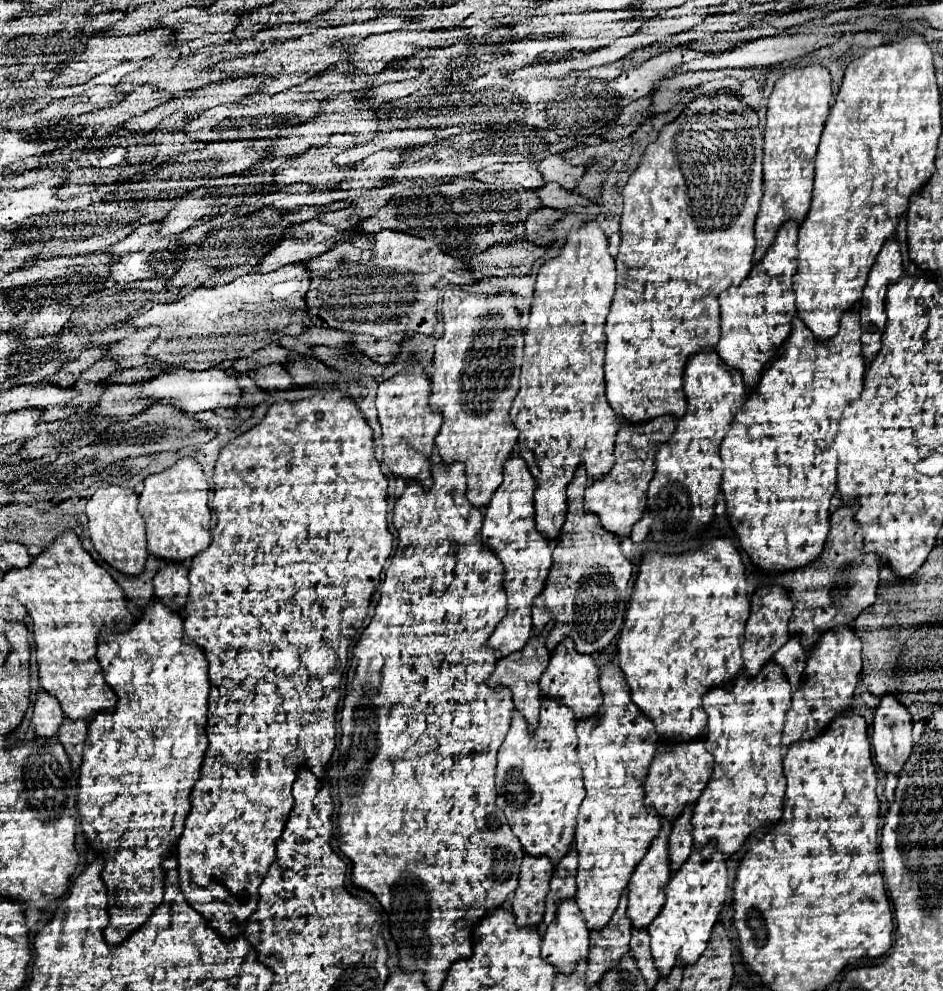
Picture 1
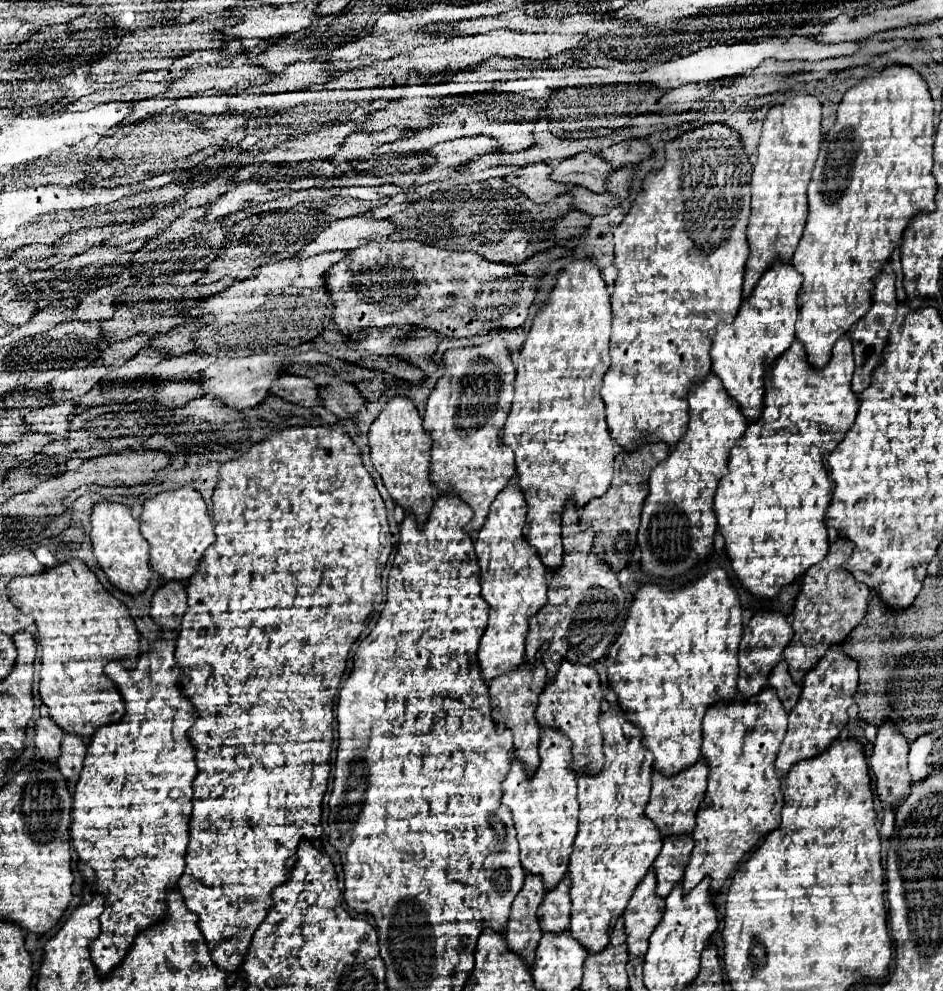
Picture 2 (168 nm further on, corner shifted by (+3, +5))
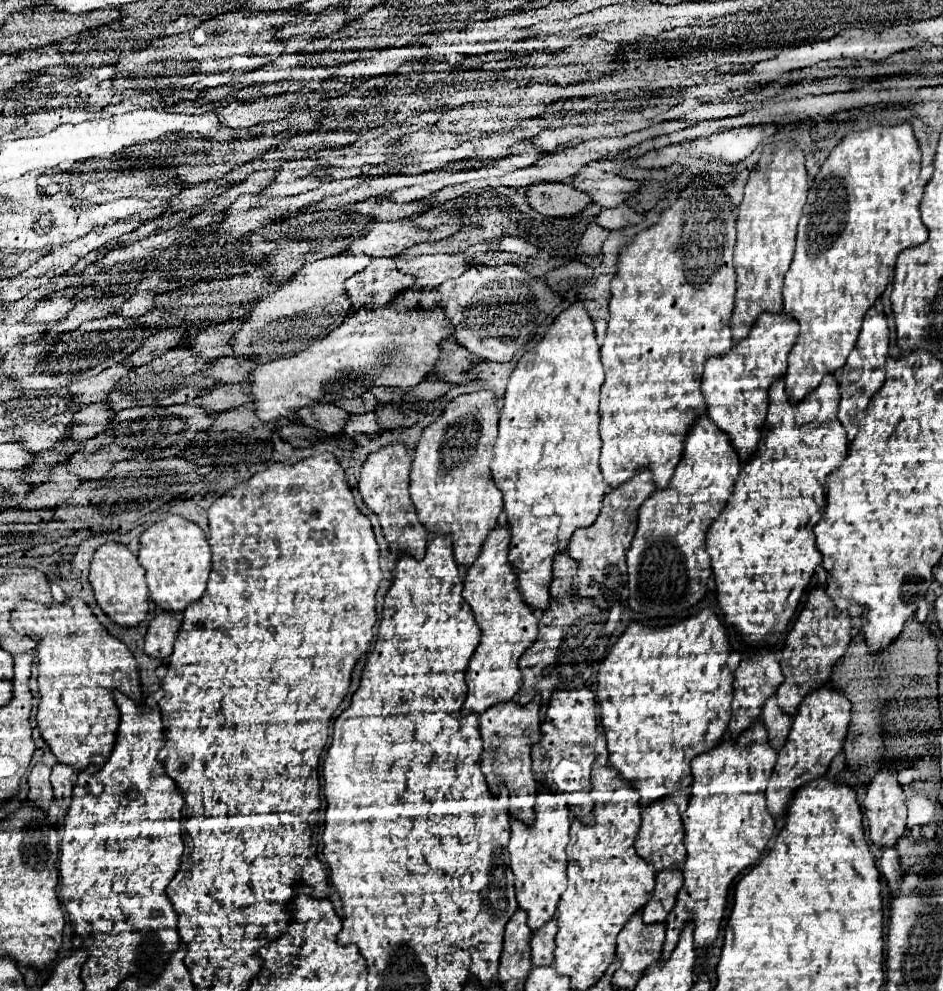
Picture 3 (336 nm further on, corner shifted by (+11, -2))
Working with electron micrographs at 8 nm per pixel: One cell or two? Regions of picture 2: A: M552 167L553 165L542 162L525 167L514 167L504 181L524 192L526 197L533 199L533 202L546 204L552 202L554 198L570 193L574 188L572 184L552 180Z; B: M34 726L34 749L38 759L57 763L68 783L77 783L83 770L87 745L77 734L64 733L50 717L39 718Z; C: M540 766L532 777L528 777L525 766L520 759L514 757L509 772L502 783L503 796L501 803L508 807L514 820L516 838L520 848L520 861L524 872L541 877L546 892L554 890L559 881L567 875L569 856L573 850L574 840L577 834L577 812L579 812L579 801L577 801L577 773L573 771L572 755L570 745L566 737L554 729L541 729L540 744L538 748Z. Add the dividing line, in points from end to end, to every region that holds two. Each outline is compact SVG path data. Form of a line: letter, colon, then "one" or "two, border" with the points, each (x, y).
A: one
B: two, border (64, 733), (61, 736), (57, 762)
C: one

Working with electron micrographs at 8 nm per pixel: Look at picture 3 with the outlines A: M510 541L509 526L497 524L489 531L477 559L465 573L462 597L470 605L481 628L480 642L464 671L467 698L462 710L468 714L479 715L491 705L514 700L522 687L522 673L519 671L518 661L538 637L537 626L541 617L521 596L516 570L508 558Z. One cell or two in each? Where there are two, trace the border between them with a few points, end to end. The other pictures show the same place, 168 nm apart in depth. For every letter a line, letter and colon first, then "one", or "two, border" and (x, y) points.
A: one

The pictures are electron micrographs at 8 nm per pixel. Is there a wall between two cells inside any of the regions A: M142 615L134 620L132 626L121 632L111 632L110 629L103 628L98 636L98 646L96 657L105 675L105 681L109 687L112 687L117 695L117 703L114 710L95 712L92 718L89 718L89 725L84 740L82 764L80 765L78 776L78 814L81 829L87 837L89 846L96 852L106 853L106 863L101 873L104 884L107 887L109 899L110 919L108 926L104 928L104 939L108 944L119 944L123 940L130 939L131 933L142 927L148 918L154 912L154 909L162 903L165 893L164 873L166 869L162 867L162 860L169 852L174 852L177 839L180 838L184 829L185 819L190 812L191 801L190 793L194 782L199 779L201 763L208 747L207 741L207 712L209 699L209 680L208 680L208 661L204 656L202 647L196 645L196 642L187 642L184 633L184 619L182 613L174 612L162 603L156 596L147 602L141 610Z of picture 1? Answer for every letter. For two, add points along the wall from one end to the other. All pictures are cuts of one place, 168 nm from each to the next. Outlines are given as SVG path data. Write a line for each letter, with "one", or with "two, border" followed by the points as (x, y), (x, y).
A: one

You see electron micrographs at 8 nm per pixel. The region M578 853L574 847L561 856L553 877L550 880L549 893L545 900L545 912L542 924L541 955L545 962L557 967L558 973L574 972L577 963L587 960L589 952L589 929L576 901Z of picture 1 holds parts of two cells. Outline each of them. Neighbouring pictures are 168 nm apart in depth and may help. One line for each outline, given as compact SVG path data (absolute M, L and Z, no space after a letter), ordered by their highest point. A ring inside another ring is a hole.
M574 847L561 856L553 877L550 880L549 893L545 900L545 912L542 927L554 920L556 902L565 897L575 896L577 892L578 853Z
M575 896L565 897L556 902L554 920L543 927L541 936L541 955L545 962L557 967L558 973L574 972L577 963L587 960L589 952L589 929Z

